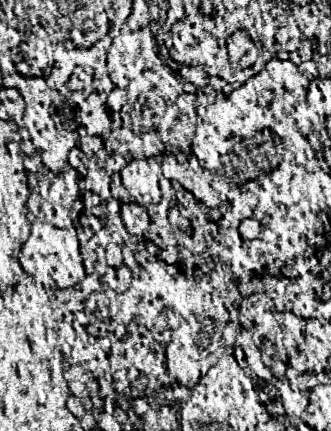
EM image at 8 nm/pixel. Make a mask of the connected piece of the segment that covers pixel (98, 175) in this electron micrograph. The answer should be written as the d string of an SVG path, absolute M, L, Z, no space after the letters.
M90 166L88 168L88 176L84 180L84 186L92 192L96 192L102 200L110 198L110 186L112 186L112 180L108 178L106 170L100 168L100 166Z

